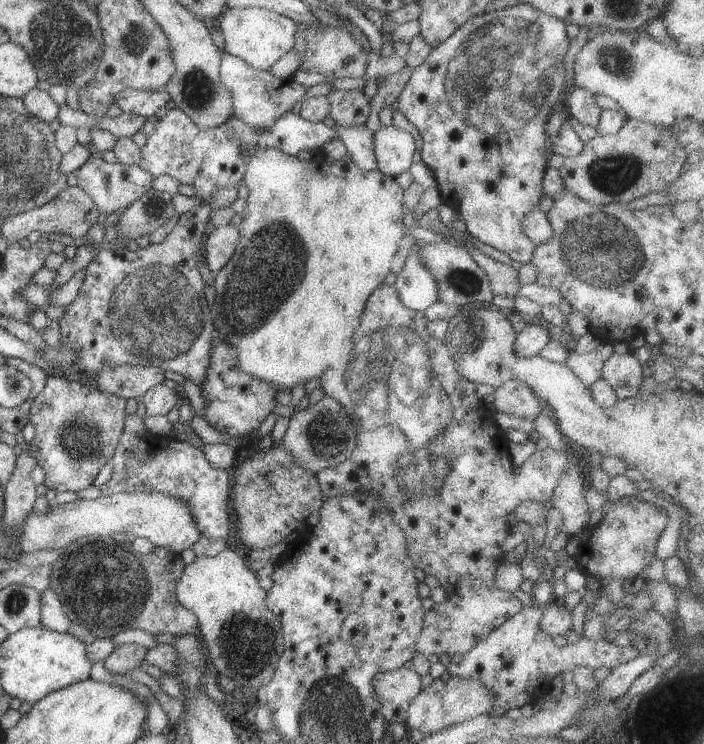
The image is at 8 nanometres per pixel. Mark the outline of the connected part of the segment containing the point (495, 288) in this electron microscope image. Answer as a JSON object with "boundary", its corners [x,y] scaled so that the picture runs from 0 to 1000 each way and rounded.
{"boundary":[[[638,306],[639,312],[622,312],[631,320],[631,324],[636,327],[639,323],[658,325],[659,333],[665,336],[670,347],[676,349],[676,353],[693,368],[697,378],[697,387],[702,397],[722,398],[724,401],[733,401],[733,394],[740,387],[736,371],[737,366],[733,364],[726,356],[713,355],[690,341],[685,340],[680,333],[662,319],[663,312],[651,312],[645,306]]]}

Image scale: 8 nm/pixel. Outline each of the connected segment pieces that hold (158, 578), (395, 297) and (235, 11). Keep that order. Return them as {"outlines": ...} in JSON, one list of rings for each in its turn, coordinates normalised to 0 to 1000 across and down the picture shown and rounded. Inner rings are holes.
{"outlines":[[[[125,720],[114,723],[112,726],[108,726],[107,728],[102,728],[99,733],[97,733],[94,739],[85,745],[85,749],[82,753],[80,753],[75,761],[77,766],[74,766],[70,790],[74,790],[74,793],[80,796],[82,805],[89,810],[94,827],[98,829],[98,833],[105,839],[118,839],[129,851],[134,851],[134,855],[138,858],[156,859],[170,849],[178,849],[180,845],[203,847],[205,849],[219,855],[224,853],[226,851],[232,851],[250,856],[264,852],[274,853],[278,844],[283,841],[278,828],[270,820],[260,817],[259,812],[254,812],[254,808],[251,806],[251,784],[263,766],[263,757],[257,750],[257,745],[249,745],[240,738],[220,735],[216,742],[205,746],[192,742],[188,737],[183,735],[183,733],[175,730],[172,724],[169,724],[168,728],[153,728],[153,726],[151,726],[151,728],[145,731],[145,723],[136,723],[136,720]]],[[[545,382],[521,402],[510,441],[506,441],[496,465],[504,464],[506,458],[528,446],[544,445],[545,441],[584,440],[594,448],[604,449],[608,434],[599,419],[582,418],[582,414],[568,406],[565,387]]],[[[376,9],[322,11],[308,26],[308,34],[318,46],[320,71],[372,95],[382,95],[403,73],[416,67],[423,43],[423,32],[412,22]]]]}

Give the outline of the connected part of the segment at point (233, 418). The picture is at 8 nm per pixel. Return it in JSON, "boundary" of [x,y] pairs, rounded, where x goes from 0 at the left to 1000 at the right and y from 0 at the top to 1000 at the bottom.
{"boundary":[[[310,449],[301,457],[298,474],[298,495],[293,503],[293,513],[286,522],[287,531],[293,535],[290,563],[298,573],[320,585],[324,583],[330,589],[347,587],[368,577],[372,567],[388,554],[393,526],[384,516],[378,516],[366,508],[361,509],[361,505],[338,497],[335,495],[335,472],[332,468],[327,468],[327,462],[315,460]]]}

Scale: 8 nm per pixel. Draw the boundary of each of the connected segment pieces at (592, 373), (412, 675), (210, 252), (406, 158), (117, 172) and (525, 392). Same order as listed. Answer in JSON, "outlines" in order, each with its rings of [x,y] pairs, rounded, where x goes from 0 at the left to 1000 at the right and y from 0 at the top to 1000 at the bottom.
{"outlines":[[[[854,458],[841,473],[822,476],[807,472],[803,492],[807,492],[832,520],[855,508],[859,488],[871,478],[871,461]]],[[[575,897],[531,909],[531,930],[551,973],[575,972],[585,941],[599,929],[598,910],[589,901]]],[[[328,300],[321,304],[307,302],[290,321],[290,352],[304,368],[325,351],[341,325],[341,309]]],[[[544,169],[530,180],[530,185],[538,231],[563,239],[581,230],[592,203],[591,188],[585,180],[560,169]]],[[[136,206],[107,231],[111,241],[109,250],[128,263],[136,274],[141,288],[149,288],[152,292],[166,282],[178,284],[182,281],[199,263],[216,254],[219,241],[197,222],[183,223],[170,218],[153,220]]],[[[724,511],[705,522],[702,547],[702,552],[719,558],[760,565],[768,552],[774,552],[776,540],[761,534],[747,513]]]]}

